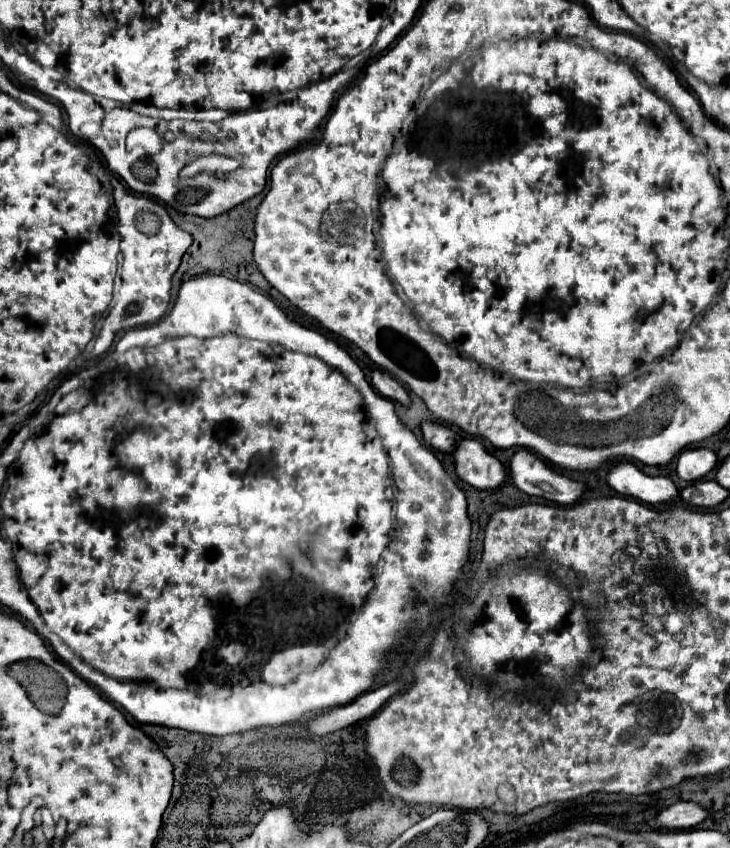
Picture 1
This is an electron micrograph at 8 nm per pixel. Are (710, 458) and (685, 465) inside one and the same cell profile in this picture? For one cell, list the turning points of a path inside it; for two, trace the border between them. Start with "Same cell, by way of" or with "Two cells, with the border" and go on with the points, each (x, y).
Same cell, by way of (699, 463)

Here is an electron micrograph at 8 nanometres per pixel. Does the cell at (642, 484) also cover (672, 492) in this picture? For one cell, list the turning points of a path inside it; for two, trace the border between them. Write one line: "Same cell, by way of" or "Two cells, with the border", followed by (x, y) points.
Same cell, by way of (657, 492)

